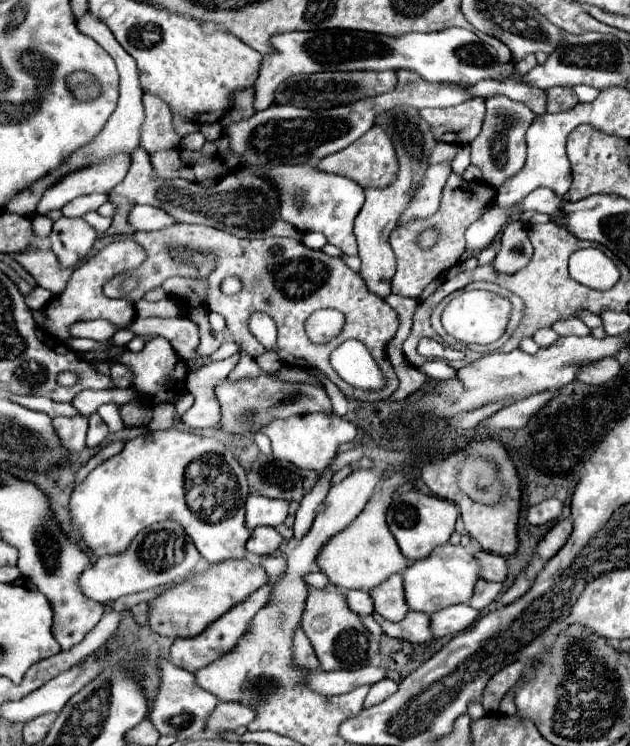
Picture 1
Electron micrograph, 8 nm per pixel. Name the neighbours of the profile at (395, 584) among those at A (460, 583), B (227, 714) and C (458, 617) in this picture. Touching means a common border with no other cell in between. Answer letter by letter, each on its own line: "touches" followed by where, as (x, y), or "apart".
A: touches (403, 591)
B: apart
C: apart

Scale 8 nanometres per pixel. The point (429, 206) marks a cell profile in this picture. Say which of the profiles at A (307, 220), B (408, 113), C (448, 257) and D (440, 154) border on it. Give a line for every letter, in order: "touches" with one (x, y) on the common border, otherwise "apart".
A: apart
B: touches (413, 196)
C: touches (440, 199)
D: touches (439, 163)

